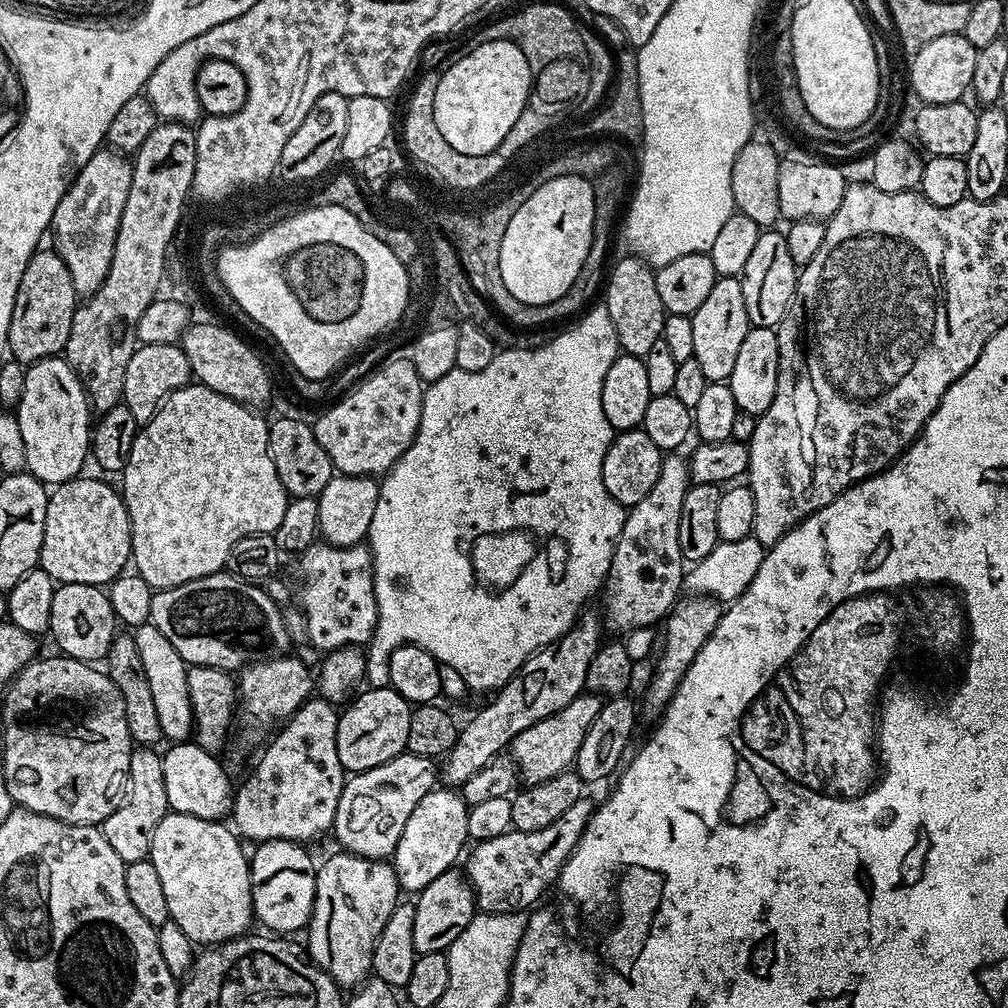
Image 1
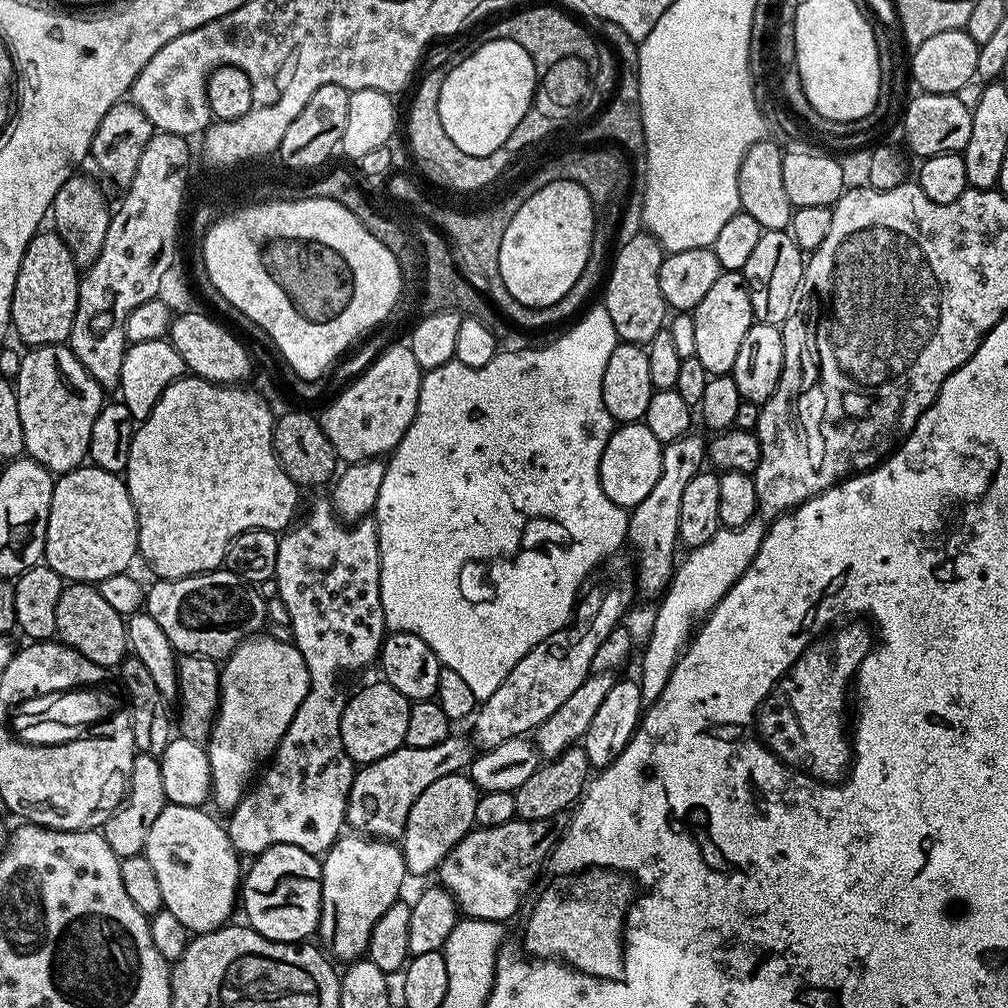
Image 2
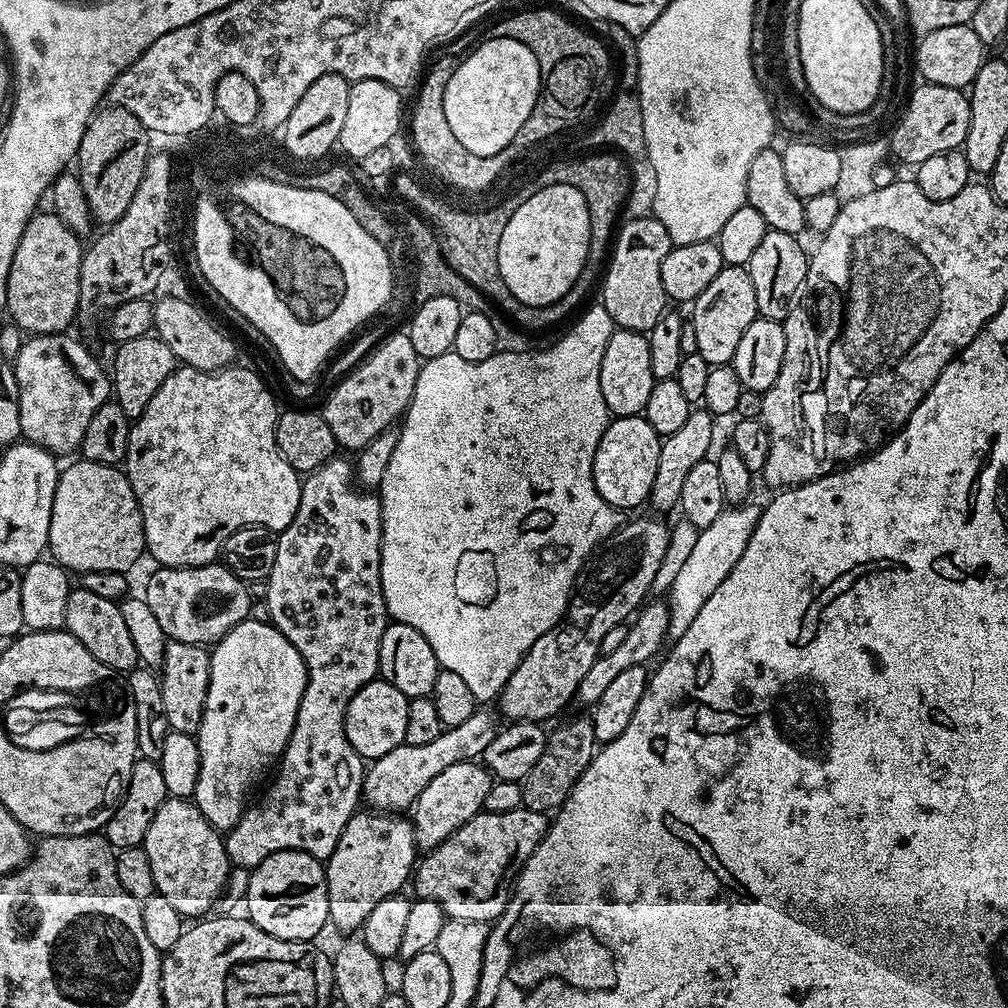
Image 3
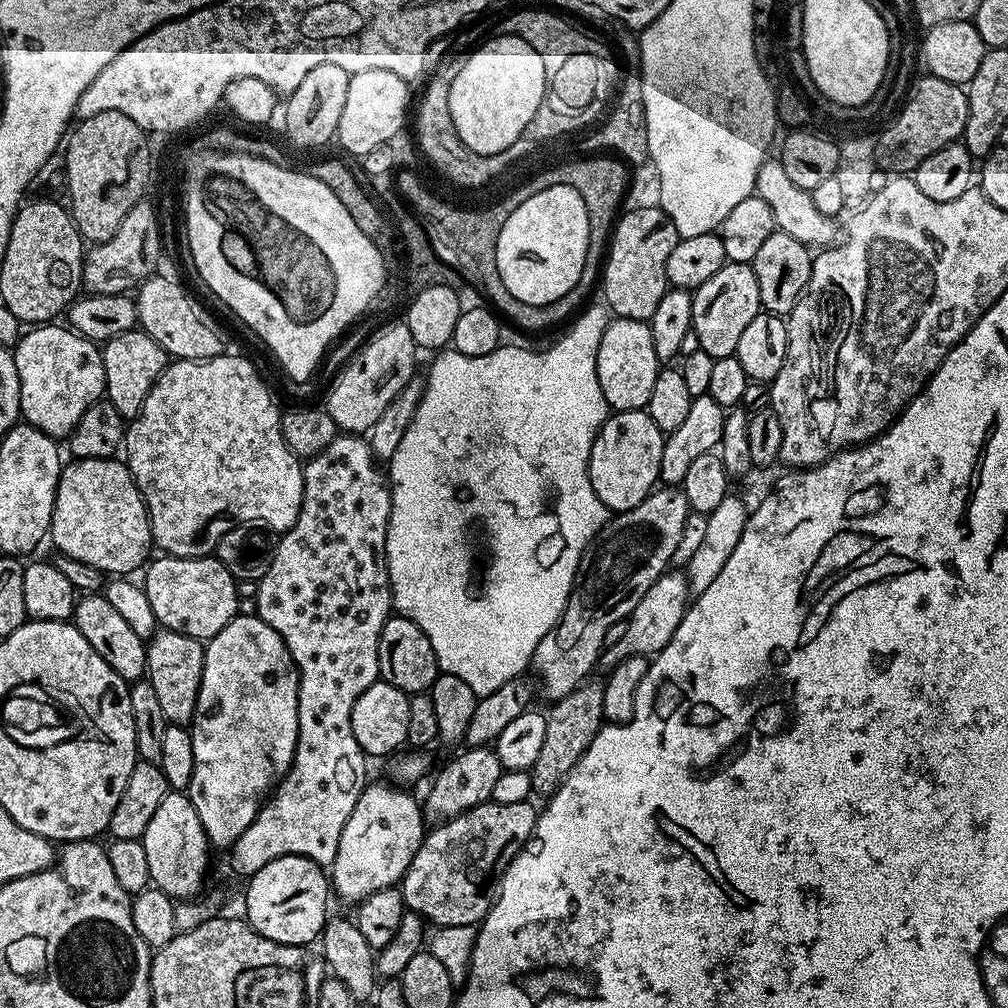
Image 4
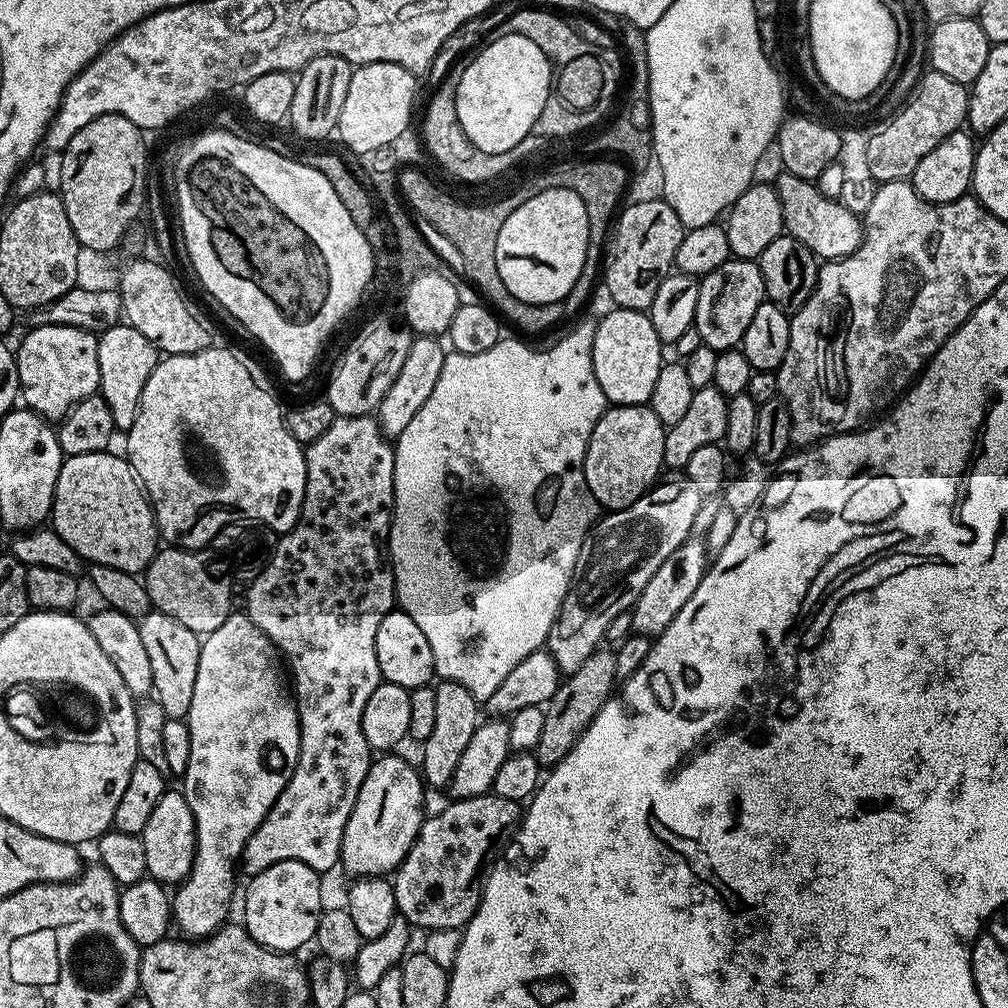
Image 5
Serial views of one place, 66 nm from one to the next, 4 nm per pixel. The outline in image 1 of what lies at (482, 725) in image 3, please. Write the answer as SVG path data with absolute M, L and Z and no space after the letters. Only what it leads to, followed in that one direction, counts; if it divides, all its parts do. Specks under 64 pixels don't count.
M401 754L390 758L382 766L374 766L365 772L349 775L344 781L342 798L338 798L334 837L345 852L353 852L356 856L365 856L371 860L384 860L391 857L398 846L398 838L402 838L402 830L406 830L406 822L410 814L414 814L414 806L422 802L426 793L438 784L438 764L433 758L422 758L411 754Z

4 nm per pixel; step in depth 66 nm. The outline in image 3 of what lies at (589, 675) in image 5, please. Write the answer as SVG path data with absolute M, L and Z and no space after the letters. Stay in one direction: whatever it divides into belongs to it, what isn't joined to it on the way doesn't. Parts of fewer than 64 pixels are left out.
M591 719L568 720L557 732L549 731L545 752L522 781L523 807L545 814L552 814L563 808L566 798L574 790L578 778L582 778L586 766L590 766L597 751L598 741Z

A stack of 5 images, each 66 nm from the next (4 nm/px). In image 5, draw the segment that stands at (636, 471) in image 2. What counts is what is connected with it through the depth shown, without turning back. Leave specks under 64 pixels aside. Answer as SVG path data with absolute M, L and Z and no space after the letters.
M648 404L609 407L598 418L584 459L586 486L601 509L617 512L629 508L657 483L656 475L664 468L666 425Z

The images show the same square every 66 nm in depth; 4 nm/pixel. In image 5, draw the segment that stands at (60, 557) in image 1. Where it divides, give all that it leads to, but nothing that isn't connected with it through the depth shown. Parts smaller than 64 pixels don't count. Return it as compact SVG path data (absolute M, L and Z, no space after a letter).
M109 450L94 454L78 454L65 459L54 490L50 526L59 534L62 542L66 542L66 546L74 549L81 560L89 565L114 566L118 570L140 574L147 569L158 551L156 516L135 472L132 471L131 464L123 455L115 456L114 453L115 451Z

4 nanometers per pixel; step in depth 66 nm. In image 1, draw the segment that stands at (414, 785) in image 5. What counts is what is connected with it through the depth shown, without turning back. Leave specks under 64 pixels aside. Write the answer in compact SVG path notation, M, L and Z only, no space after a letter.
M343 850L337 853L337 856L330 857L324 865L321 863L316 874L316 897L312 907L312 919L306 929L306 951L323 972L330 974L335 984L340 985L341 989L352 990L369 979L376 939L378 934L382 934L382 926L386 926L390 914L401 899L402 889L391 863L356 856L353 852Z

